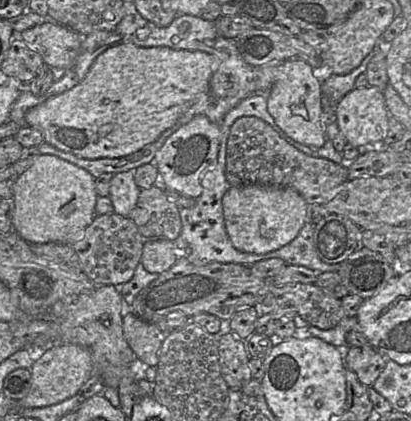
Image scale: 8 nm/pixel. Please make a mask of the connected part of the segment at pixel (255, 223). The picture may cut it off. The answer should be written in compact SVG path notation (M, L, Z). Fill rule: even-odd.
M259 184L230 186L222 198L226 232L241 252L265 254L294 240L309 221L309 204L293 188Z

